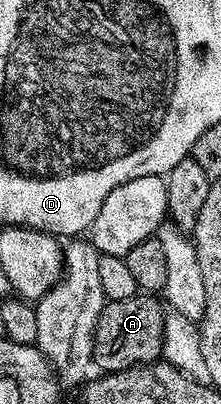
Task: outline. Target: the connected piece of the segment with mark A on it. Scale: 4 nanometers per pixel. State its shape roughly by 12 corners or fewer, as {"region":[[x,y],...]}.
{"region":[[154,294],[107,300],[94,364],[155,363],[166,317]]}

